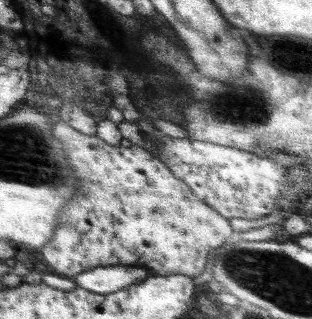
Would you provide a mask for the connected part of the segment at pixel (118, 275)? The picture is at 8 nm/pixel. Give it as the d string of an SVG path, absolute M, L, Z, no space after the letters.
M133 266L96 267L95 269L87 269L83 273L72 277L72 281L77 287L92 289L92 293L108 294L147 279L149 277L148 272L146 268L134 268Z

